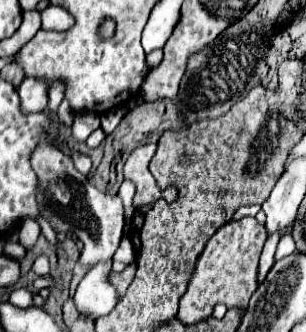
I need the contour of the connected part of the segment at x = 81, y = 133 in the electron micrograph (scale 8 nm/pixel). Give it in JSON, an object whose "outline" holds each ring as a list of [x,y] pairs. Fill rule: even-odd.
{"outline":[[[78,112],[78,114],[74,116],[74,124],[72,124],[72,138],[74,138],[76,142],[84,142],[98,126],[100,126],[98,114]]]}

